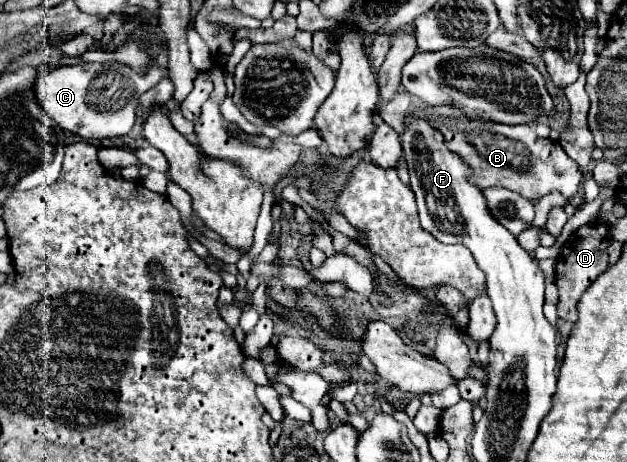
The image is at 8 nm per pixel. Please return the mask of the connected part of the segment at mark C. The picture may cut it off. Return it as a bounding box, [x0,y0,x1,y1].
[34,62,160,140]

